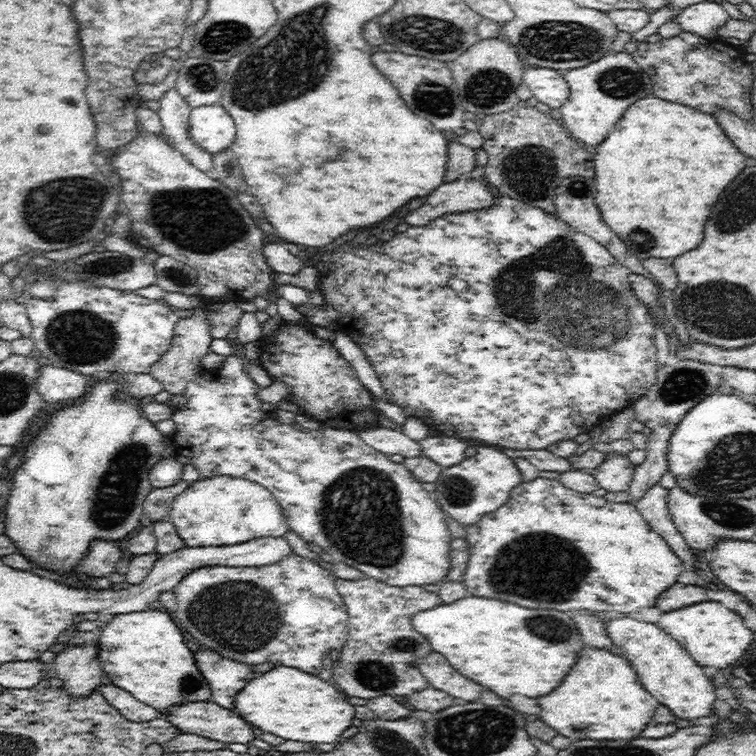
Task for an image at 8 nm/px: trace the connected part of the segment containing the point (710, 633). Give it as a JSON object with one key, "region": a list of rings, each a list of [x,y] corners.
{"region":[[[700,602],[694,606],[672,610],[668,614],[663,612],[657,625],[678,640],[680,646],[684,646],[690,656],[703,667],[727,668],[728,664],[744,656],[746,648],[752,642],[752,630],[742,624],[742,618],[738,614],[734,614],[720,602]]]}

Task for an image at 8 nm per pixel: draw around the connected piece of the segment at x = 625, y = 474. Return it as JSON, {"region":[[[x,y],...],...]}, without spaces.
{"region":[[[611,453],[604,457],[604,462],[598,468],[589,472],[598,483],[598,487],[607,492],[627,491],[633,479],[635,465],[631,464],[629,456],[622,453]]]}

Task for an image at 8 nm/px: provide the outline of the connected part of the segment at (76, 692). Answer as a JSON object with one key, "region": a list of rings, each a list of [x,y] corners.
{"region":[[[97,642],[93,645],[72,645],[55,656],[57,677],[62,680],[62,688],[72,696],[88,696],[94,690],[97,690],[102,680],[103,668],[99,663],[99,658],[96,649]]]}

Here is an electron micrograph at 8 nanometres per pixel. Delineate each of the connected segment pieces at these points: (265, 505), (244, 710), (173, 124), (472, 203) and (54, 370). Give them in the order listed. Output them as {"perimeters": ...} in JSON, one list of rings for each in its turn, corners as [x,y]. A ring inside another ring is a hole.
{"perimeters":[[[[216,475],[194,481],[172,501],[168,520],[178,529],[186,547],[236,545],[262,536],[282,537],[289,531],[288,521],[276,497],[257,482],[236,476]]],[[[276,666],[264,676],[250,680],[236,696],[233,708],[262,732],[272,732],[284,740],[300,742],[337,743],[336,738],[356,721],[352,720],[355,718],[354,705],[334,686],[312,674],[286,666]]],[[[175,88],[165,92],[159,100],[161,106],[157,114],[162,124],[160,135],[198,170],[209,172],[212,169],[213,154],[198,147],[196,141],[190,137],[188,118],[192,109],[189,104]]],[[[456,179],[436,188],[424,206],[406,218],[410,226],[424,226],[442,214],[461,213],[469,210],[487,209],[493,205],[495,191],[481,179]]],[[[44,365],[38,376],[38,393],[45,404],[81,400],[91,388],[92,379],[54,365]]]]}

